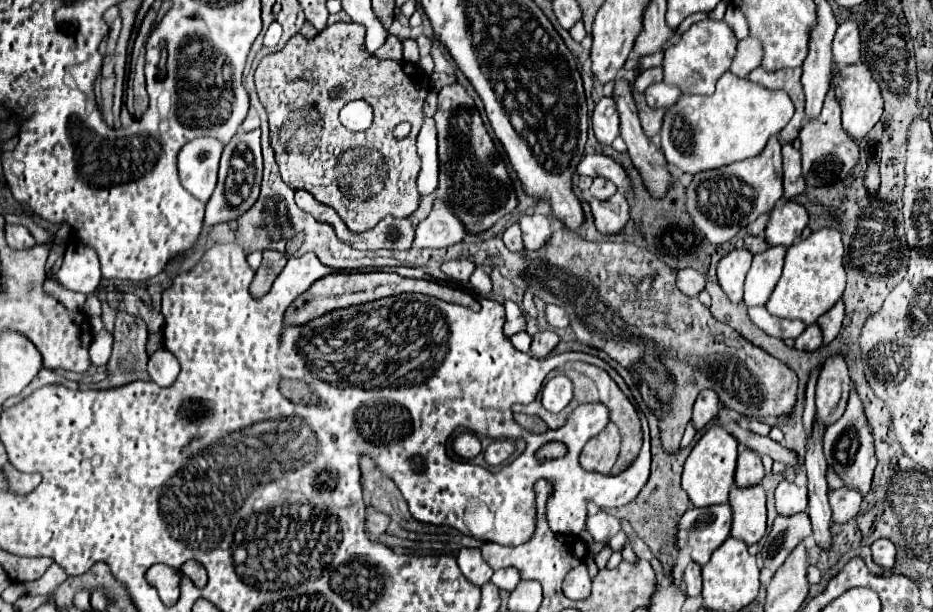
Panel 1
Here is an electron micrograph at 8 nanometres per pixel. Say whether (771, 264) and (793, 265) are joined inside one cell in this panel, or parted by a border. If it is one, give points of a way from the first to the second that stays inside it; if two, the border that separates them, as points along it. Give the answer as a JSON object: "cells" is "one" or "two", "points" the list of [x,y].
{"cells":"two","points":[[765,306],[780,280],[787,248]]}

